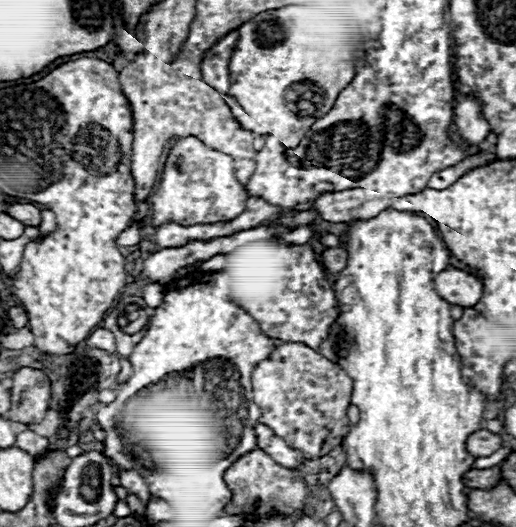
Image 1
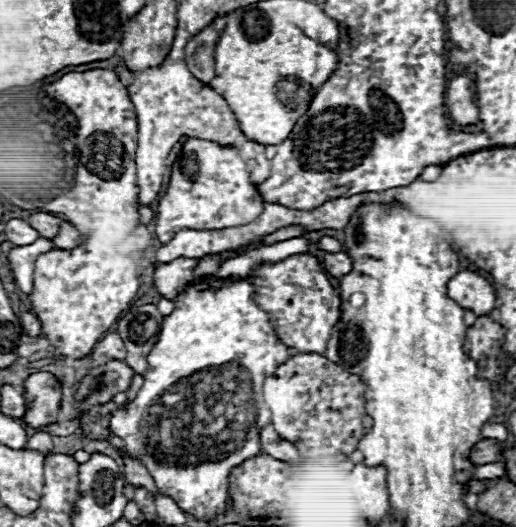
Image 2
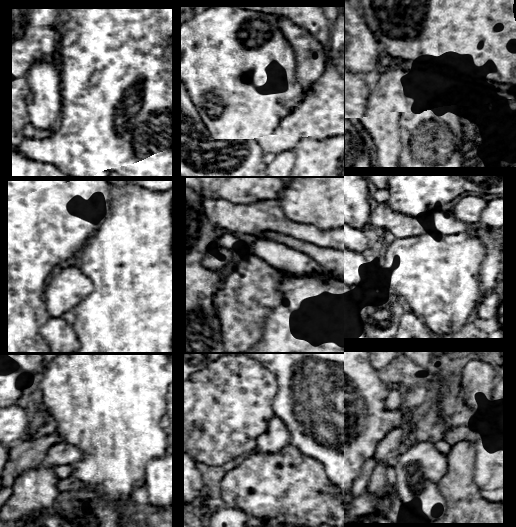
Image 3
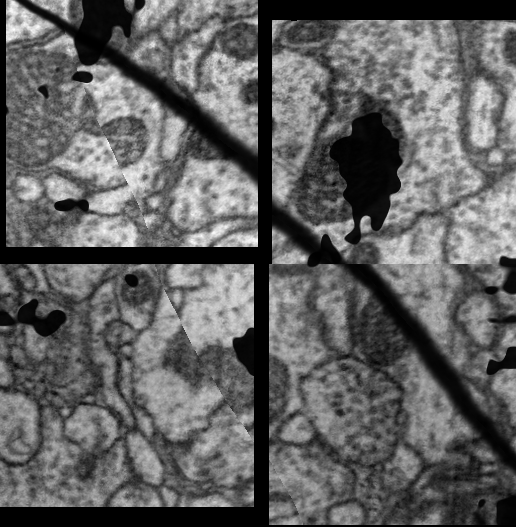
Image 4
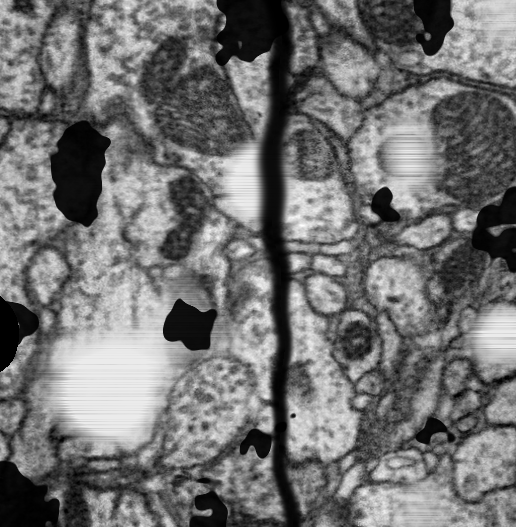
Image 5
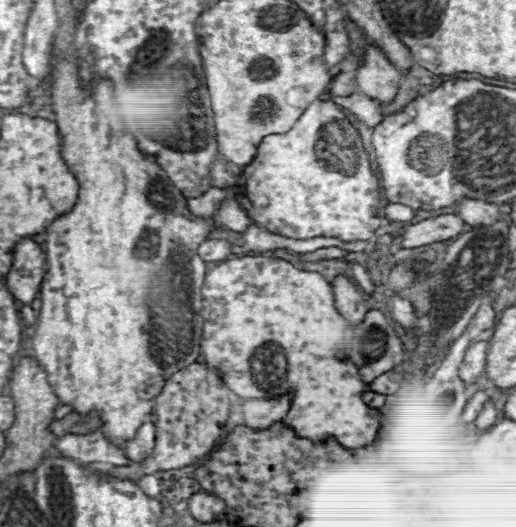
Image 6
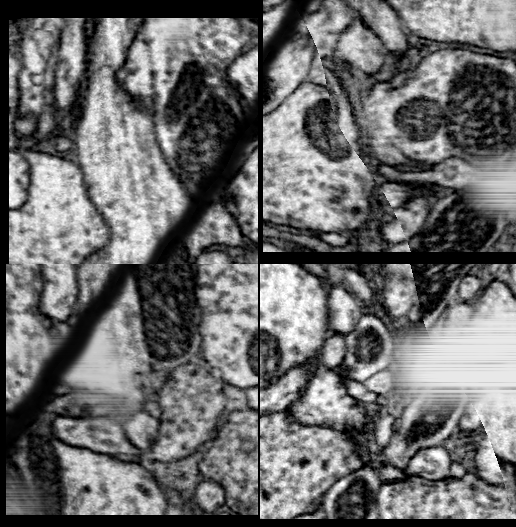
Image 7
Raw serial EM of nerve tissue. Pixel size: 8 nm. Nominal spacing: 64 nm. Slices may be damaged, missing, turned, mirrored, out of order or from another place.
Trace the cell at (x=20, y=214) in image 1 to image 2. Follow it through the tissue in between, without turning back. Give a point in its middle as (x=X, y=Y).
(x=48, y=227)

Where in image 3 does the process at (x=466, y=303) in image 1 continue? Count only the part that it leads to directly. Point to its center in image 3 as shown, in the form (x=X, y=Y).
(x=70, y=286)

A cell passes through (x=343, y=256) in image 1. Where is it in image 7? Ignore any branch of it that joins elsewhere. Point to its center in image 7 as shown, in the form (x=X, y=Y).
(x=216, y=263)

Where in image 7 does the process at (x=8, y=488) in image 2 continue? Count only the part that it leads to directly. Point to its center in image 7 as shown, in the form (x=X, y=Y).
(x=497, y=424)

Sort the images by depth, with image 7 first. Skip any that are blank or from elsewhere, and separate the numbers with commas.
7, 6, 5, 4, 3, 2, 1

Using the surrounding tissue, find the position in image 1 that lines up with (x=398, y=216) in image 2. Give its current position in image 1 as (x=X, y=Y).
(x=387, y=209)

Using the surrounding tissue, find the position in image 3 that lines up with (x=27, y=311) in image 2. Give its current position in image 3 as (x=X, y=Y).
(x=493, y=294)

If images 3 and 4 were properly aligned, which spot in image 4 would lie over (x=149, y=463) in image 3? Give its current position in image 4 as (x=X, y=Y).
(x=416, y=461)

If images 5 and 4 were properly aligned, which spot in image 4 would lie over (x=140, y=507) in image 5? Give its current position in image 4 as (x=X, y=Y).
(x=415, y=508)

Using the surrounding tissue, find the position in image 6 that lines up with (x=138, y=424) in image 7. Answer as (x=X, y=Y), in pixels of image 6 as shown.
(x=140, y=432)

